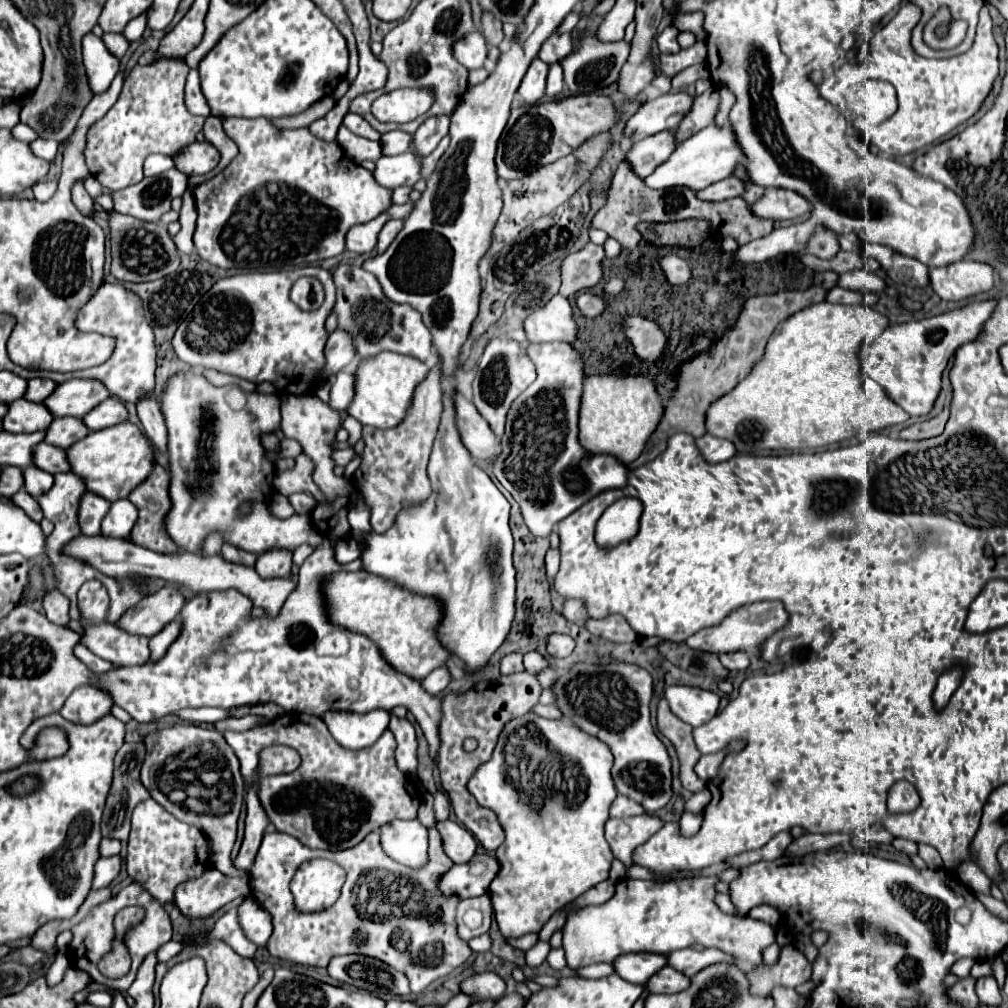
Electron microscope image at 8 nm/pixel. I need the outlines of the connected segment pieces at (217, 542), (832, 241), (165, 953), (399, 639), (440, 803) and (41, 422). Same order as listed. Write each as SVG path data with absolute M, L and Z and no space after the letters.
M214 533L214 535L210 535L210 537L206 539L201 551L201 556L206 557L219 554L221 548L222 539L220 539L220 535L218 535L218 533Z
M820 229L818 233L812 235L812 239L806 247L806 253L812 253L812 255L822 257L822 259L830 259L838 253L838 249L840 249L840 245L838 245L838 239L834 237L834 233Z
M173 940L168 941L163 944L156 953L158 953L158 962L167 962L170 961L173 957L178 955L183 949L183 944Z
M342 571L326 579L326 599L334 623L368 635L380 647L384 659L412 679L426 677L452 657L436 635L436 629L442 623L442 605L438 605L434 597L414 597L412 593L406 593L406 589L398 589L394 581L374 577L366 571Z
M438 789L434 793L434 813L436 813L438 821L448 819L448 815L450 815L450 799L446 797L446 793L442 789Z
M20 399L10 403L10 409L2 419L2 423L4 429L10 433L34 433L34 431L46 431L52 419L54 417L50 411L46 411L46 405Z

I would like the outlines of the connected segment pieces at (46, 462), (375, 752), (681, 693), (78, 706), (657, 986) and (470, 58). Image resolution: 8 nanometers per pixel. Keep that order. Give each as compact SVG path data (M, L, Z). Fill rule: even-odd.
M42 443L34 449L34 465L56 475L56 473L66 473L70 471L70 463L68 463L68 455L64 449L58 449L54 445Z
M286 713L262 727L224 731L224 739L240 759L242 775L248 785L254 781L258 753L264 747L288 745L300 753L302 765L294 773L262 779L258 793L272 825L282 833L298 837L298 841L312 849L348 849L394 819L418 817L422 797L418 795L416 785L396 767L396 739L390 729L386 729L374 745L352 751L332 737L320 717Z
M674 685L666 689L666 701L682 721L700 727L718 713L720 696L698 687Z
M90 683L74 689L74 695L66 699L64 707L60 709L60 715L72 723L90 725L102 719L104 715L108 715L112 707L114 707L114 699L110 697L110 693Z
M666 967L658 971L646 987L650 989L650 993L680 993L682 989L686 989L686 985L690 985L690 977Z
M474 31L462 41L454 43L454 55L466 69L480 69L488 57L486 39L482 37L482 33Z

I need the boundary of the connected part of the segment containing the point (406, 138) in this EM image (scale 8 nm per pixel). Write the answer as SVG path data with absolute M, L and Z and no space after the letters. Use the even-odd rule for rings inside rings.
M390 131L382 135L382 151L384 155L400 155L410 149L410 133L406 131Z

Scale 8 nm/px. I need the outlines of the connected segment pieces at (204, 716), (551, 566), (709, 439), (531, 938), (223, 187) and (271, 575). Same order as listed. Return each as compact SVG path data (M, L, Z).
M200 707L200 709L182 709L176 713L182 719L188 721L198 721L198 723L216 723L222 719L230 719L232 713L230 709L210 709L210 707Z
M548 549L546 553L546 573L548 573L548 579L552 581L554 575L558 573L558 563L560 563L560 553L558 549Z
M706 433L704 437L696 439L696 445L702 453L702 457L708 461L708 463L720 463L720 461L728 461L730 457L734 457L736 449L734 449L734 443L726 441L726 439L720 439L720 437L712 437L710 433Z
M530 933L530 935L524 935L524 937L520 937L520 939L514 939L514 941L512 941L512 945L514 945L514 947L524 949L524 951L532 949L536 943L538 943L538 933L534 933L534 935Z
M230 117L230 119L224 119L224 131L238 145L240 153L234 157L234 161L222 173L218 173L214 179L210 179L194 189L194 199L196 199L196 209L198 209L194 245L196 245L198 255L216 267L222 267L222 269L240 267L246 271L270 271L270 269L304 267L304 265L312 265L312 263L318 263L322 259L328 259L328 257L336 257L346 249L346 233L354 225L362 225L366 221L372 221L374 217L384 213L388 207L392 207L392 189L382 189L382 185L378 185L378 181L374 181L372 171L354 163L338 143L324 143L324 141L316 139L306 127L278 129L270 121L266 121L264 117L260 117L260 119L234 119L234 117Z
M272 549L270 553L258 557L254 569L264 579L276 579L276 577L288 579L292 573L292 553L286 553L282 549Z

